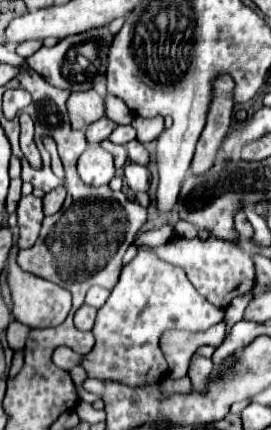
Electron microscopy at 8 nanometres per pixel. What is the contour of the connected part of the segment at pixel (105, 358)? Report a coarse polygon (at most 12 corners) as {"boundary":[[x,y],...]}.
{"boundary":[[140,247],[98,309],[88,377],[162,381],[168,329],[206,331],[182,267]]}

